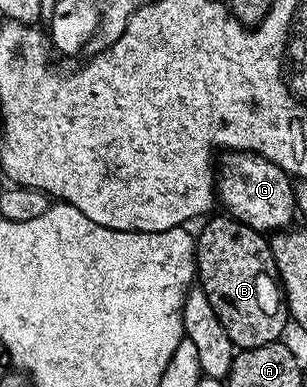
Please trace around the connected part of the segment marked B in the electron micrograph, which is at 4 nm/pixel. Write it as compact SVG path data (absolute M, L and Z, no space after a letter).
M215 218L204 222L208 223L203 232L198 232L195 241L198 286L202 287L205 297L209 297L217 321L221 321L236 348L280 342L284 338L283 330L289 324L289 312L268 236L249 229L249 225L236 219Z

